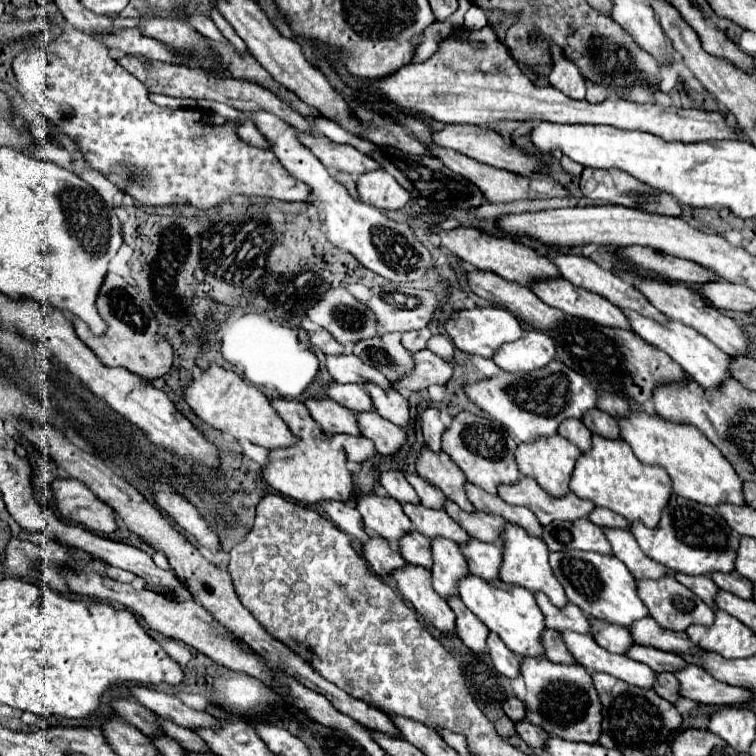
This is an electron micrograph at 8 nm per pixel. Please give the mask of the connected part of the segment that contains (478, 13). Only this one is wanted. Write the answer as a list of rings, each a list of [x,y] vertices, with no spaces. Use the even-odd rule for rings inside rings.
[[[472,4],[464,17],[463,28],[467,31],[477,31],[487,25],[485,11]]]

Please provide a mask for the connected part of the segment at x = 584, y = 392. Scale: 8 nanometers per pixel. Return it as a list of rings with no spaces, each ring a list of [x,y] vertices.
[[[551,361],[543,369],[529,373],[501,371],[491,379],[463,385],[463,391],[481,411],[499,421],[519,441],[533,441],[537,435],[555,435],[563,419],[581,419],[583,413],[595,409],[597,403],[597,391],[589,385],[589,381],[559,361]]]

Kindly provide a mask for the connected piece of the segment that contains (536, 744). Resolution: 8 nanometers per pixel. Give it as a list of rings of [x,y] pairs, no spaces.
[[[529,721],[517,723],[515,729],[517,729],[517,733],[521,735],[521,739],[523,739],[527,745],[531,745],[533,749],[543,749],[545,739],[549,739],[549,733],[541,731],[541,727],[537,727],[537,725],[529,723]]]

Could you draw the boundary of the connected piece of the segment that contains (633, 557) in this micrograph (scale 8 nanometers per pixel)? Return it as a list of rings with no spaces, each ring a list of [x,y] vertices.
[[[603,529],[603,531],[607,541],[611,543],[613,555],[627,565],[635,579],[657,579],[663,575],[675,575],[667,567],[661,567],[657,561],[645,557],[629,529]]]

